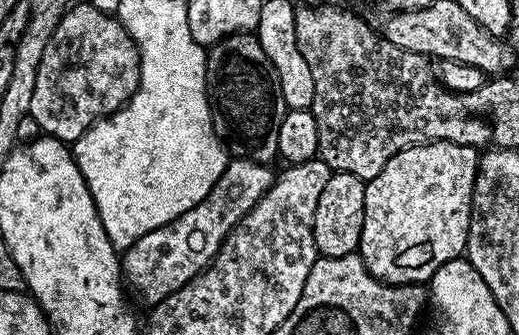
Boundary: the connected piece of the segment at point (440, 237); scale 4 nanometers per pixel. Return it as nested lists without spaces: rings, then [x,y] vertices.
[[[425,141],[423,144],[413,144],[404,150],[399,150],[378,172],[378,176],[367,179],[364,191],[364,223],[362,224],[362,236],[360,237],[359,255],[366,264],[366,268],[379,282],[388,282],[392,286],[411,286],[413,284],[427,283],[450,260],[461,257],[468,249],[468,229],[470,228],[470,216],[472,215],[472,193],[476,187],[476,168],[478,165],[478,150],[475,146],[463,146],[453,142]]]

